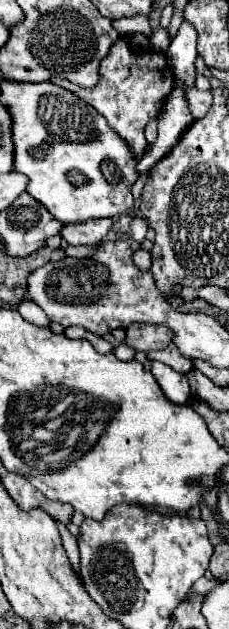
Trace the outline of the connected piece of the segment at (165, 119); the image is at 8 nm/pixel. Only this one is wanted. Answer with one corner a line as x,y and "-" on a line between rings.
181,87
173,89
169,99
165,101
165,107
159,113
159,137
153,145
147,147
147,153
139,159
137,171
143,175
151,167
155,167
165,157
165,153
169,153
177,145
181,133
185,133
187,127
193,125
193,121
195,117
189,111
185,91

